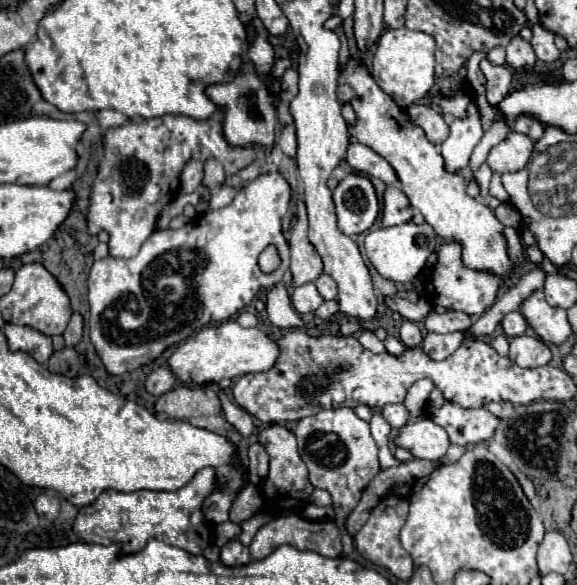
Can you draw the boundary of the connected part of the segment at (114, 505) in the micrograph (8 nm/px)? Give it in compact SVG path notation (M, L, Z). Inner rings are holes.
M204 467L200 469L194 479L178 489L178 491L134 491L134 493L120 493L120 491L104 491L92 505L82 507L76 523L74 533L84 543L98 543L98 545L120 545L122 555L132 555L144 549L148 539L158 539L168 545L180 547L192 555L202 555L202 551L210 545L210 529L204 527L202 517L202 501L214 489L214 469Z

